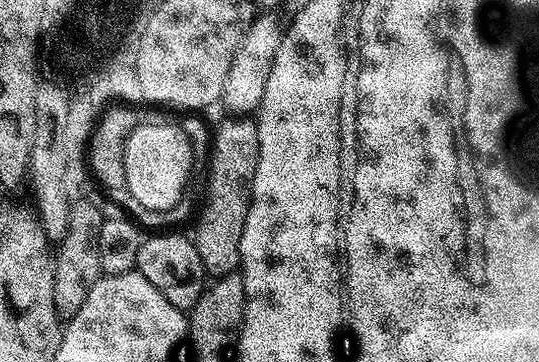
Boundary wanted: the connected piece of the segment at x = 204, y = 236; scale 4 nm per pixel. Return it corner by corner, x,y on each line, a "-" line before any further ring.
233,114
222,122
211,136
209,167
209,197
201,208
197,229
191,232
195,250
203,258
203,266
210,277
229,276
241,267
239,242
243,238
243,222
247,222
247,210
255,166
259,162
259,134
256,119

